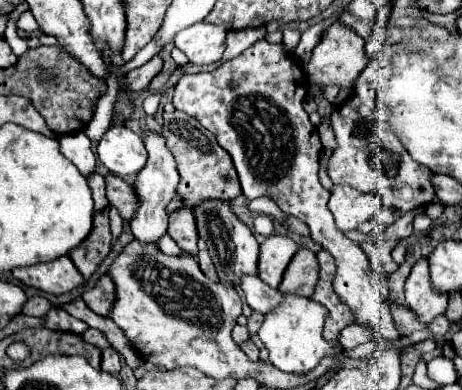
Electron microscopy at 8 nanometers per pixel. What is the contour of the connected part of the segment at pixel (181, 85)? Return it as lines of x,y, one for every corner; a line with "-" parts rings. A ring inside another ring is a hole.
257,40
243,54
221,62
215,70
181,76
175,86
173,106
197,118
217,136
219,144
233,158
241,190
249,200
269,196
283,212
309,224
313,240
337,262
335,292
357,312
357,324
371,326
375,340
395,340
399,332
393,324
389,304
371,288
365,274
369,258
357,242
335,228
335,220
327,208
329,192
317,176
323,146
317,128
309,122
309,114
303,108
305,96
307,76
303,76
303,68
295,58
287,54
285,44

